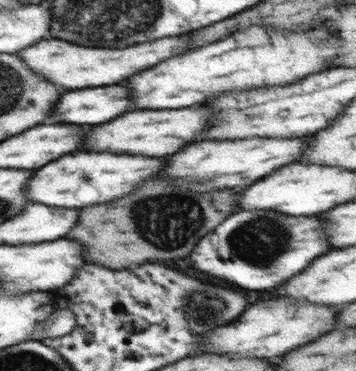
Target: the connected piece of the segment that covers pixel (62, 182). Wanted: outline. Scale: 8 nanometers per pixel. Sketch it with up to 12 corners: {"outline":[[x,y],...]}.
{"outline":[[75,153],[35,169],[31,203],[87,207],[131,193],[163,159]]}

